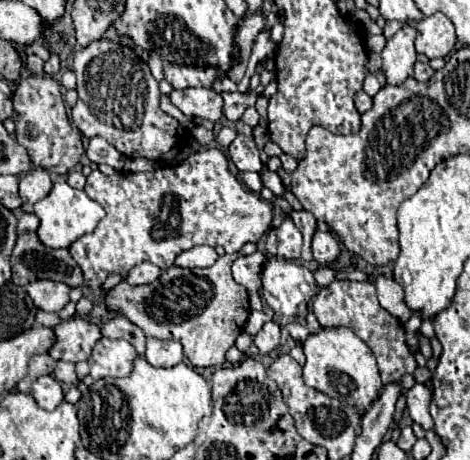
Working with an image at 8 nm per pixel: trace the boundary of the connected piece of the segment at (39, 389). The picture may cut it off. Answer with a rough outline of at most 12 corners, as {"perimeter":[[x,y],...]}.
{"perimeter":[[53,375],[39,377],[31,395],[53,411],[63,401],[61,383]]}

